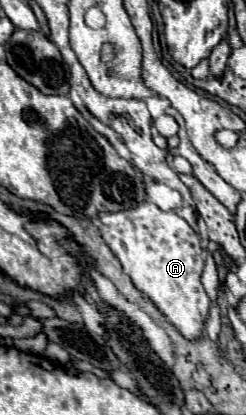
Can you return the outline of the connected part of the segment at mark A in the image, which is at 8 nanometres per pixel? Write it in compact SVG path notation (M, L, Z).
M144 202L132 210L100 212L100 234L118 256L124 272L132 282L160 308L160 312L180 330L182 336L194 340L204 332L204 316L210 298L200 284L204 260L200 254L200 236L174 212L164 212L152 202Z

